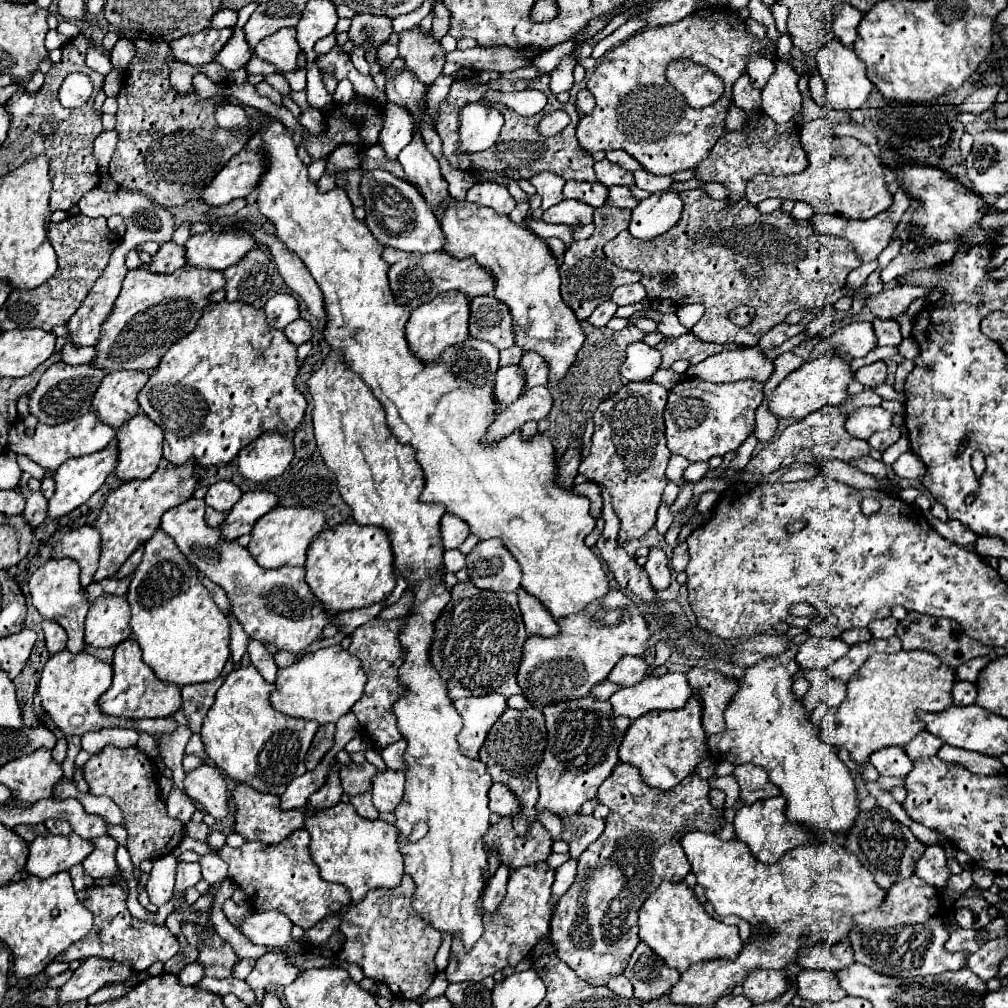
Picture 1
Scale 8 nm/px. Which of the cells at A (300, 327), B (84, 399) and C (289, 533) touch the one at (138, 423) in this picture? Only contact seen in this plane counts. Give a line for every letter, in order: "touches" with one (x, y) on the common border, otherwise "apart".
A: apart
B: apart
C: apart

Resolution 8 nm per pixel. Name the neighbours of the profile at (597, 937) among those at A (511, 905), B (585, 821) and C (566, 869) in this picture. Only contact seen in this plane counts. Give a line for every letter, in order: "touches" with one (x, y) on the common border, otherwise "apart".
A: touches (550, 919)
B: touches (600, 835)
C: touches (571, 884)

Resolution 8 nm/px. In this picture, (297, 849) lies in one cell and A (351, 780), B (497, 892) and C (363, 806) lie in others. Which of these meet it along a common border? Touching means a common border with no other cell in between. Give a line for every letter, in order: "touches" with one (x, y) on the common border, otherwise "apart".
A: apart
B: apart
C: apart

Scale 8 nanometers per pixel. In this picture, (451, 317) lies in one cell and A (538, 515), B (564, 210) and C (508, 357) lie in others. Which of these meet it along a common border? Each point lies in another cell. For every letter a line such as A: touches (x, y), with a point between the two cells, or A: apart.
A: touches (419, 357)
B: apart
C: apart

